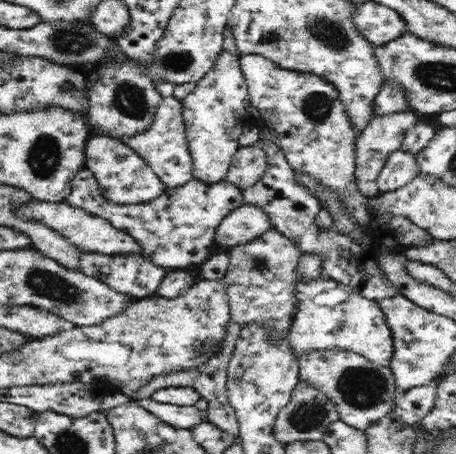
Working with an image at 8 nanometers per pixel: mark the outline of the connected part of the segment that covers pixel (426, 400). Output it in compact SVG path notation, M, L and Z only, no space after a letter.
M436 382L405 390L402 398L396 399L394 418L404 423L416 423L431 411L436 399Z

